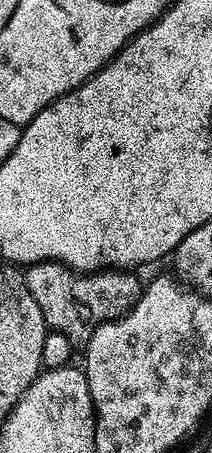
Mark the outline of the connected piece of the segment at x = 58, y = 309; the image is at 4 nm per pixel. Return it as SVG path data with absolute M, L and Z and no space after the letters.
M33 262L23 271L30 296L42 308L49 331L58 330L69 338L73 347L83 347L103 322L120 318L140 299L142 281L139 273L128 268L109 268L95 272L71 270L60 262Z

